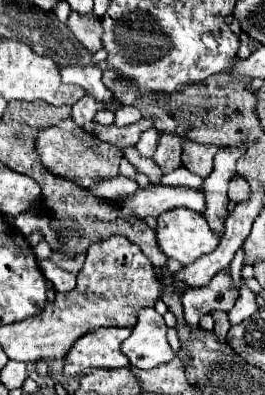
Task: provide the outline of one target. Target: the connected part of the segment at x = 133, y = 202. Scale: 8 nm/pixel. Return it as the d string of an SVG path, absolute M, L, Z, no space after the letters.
M149 185L147 189L139 189L133 197L125 201L117 201L123 207L125 215L133 213L145 219L147 215L159 217L165 211L175 207L187 207L193 211L205 211L205 193L203 189L191 187L167 187L167 185Z

